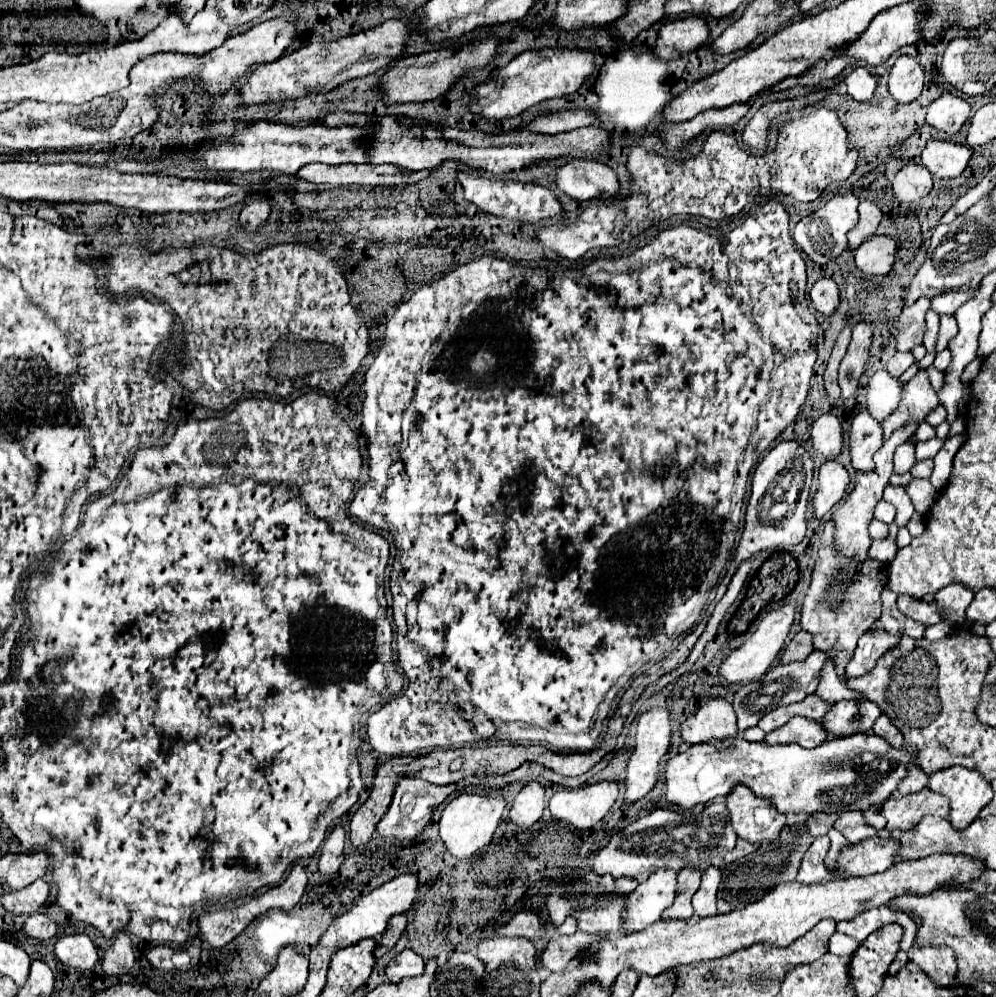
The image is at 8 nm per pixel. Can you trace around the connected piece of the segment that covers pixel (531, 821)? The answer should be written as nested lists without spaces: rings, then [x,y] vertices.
[[[537,781],[527,783],[517,793],[511,805],[509,821],[517,825],[519,829],[529,829],[531,825],[535,825],[541,819],[543,807],[545,807],[545,789]]]

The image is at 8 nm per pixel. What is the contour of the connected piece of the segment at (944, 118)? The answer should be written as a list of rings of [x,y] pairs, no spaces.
[[[943,93],[937,101],[929,105],[927,125],[941,129],[949,135],[955,135],[965,125],[969,111],[971,111],[971,105],[965,99],[955,97],[951,93]]]

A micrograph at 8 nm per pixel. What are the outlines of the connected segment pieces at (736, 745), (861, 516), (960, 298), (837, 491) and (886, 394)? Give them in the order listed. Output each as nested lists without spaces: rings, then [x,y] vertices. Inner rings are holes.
[[[851,735],[843,739],[831,739],[823,745],[806,749],[799,745],[765,745],[749,743],[741,737],[729,737],[723,741],[711,741],[711,745],[693,745],[685,753],[677,753],[665,765],[665,801],[681,809],[691,809],[699,803],[709,803],[717,797],[727,797],[733,787],[747,785],[753,793],[763,799],[771,799],[781,813],[843,813],[843,811],[863,811],[875,801],[885,801],[895,785],[907,775],[907,767],[913,763],[913,755],[901,749],[891,749],[887,741],[875,735]]]
[[[907,423],[901,429],[895,429],[893,435],[883,443],[883,449],[879,449],[873,457],[875,461],[875,469],[871,473],[855,473],[855,483],[853,489],[849,491],[849,495],[843,499],[843,503],[833,511],[831,519],[835,523],[835,551],[841,557],[847,557],[849,561],[853,557],[867,557],[867,551],[871,547],[871,537],[869,537],[869,523],[873,519],[873,511],[875,505],[881,501],[883,489],[889,483],[889,477],[893,473],[893,453],[901,443],[907,443],[911,435],[915,435],[919,423]]]
[[[971,289],[971,291],[949,291],[949,293],[943,293],[941,297],[935,297],[931,299],[931,307],[939,313],[939,315],[953,315],[967,299],[971,299],[975,295],[977,289]]]
[[[825,461],[819,469],[819,487],[813,497],[813,515],[815,519],[823,519],[825,513],[831,511],[835,503],[841,501],[845,489],[849,485],[849,473],[839,461]]]
[[[877,371],[869,379],[867,389],[867,411],[875,421],[883,421],[893,413],[895,405],[899,403],[901,387],[895,377],[891,377],[887,371]]]

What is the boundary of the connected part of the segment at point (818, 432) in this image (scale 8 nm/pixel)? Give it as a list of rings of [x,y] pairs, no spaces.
[[[821,415],[811,425],[811,447],[827,459],[835,459],[843,449],[843,431],[835,415]]]

